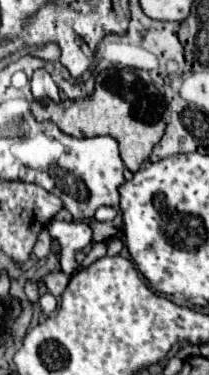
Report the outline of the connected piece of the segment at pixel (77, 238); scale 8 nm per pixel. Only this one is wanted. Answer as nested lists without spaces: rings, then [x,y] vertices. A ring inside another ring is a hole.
[[[53,220],[47,226],[51,238],[57,238],[63,250],[79,252],[91,244],[91,228],[87,222],[59,222]]]

